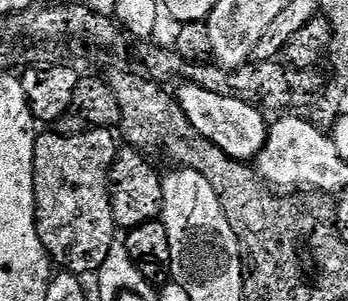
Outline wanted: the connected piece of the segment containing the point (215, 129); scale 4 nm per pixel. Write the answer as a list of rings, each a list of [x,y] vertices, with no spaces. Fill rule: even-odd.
[[[186,83],[175,93],[175,99],[181,106],[185,119],[204,140],[211,141],[219,150],[223,150],[231,158],[252,161],[265,148],[269,139],[269,128],[265,124],[266,113],[260,107],[235,98],[220,97],[219,94],[208,93],[198,85]]]

